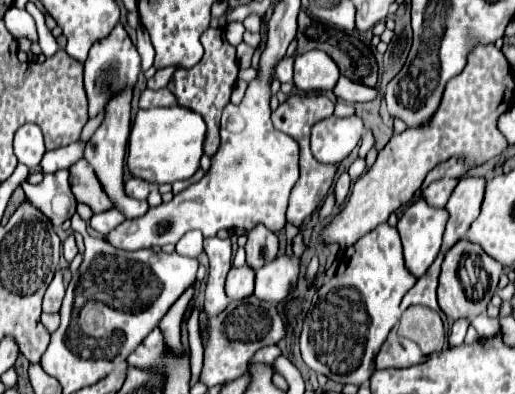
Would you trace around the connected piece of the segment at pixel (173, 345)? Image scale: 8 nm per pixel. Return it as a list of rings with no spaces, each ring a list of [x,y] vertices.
[[[195,285],[187,287],[185,293],[171,305],[171,309],[163,315],[163,319],[159,321],[159,329],[163,333],[163,341],[167,345],[167,349],[171,353],[175,353],[177,357],[183,355],[183,345],[181,345],[181,323],[185,319],[185,313],[189,309],[189,303],[193,299],[195,293]]]

